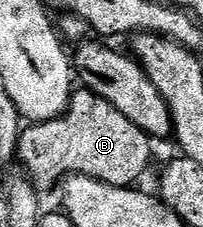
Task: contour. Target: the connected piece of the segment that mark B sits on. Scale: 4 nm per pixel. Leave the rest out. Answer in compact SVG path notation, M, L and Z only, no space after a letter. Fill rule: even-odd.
M80 88L72 92L69 107L57 119L48 121L37 121L28 124L19 137L19 152L17 154L18 164L23 164L22 172L30 177L32 185L40 190L46 191L60 184L64 179L78 175L81 177L92 177L98 181L104 181L110 185L116 185L122 189L134 186L135 181L147 169L151 161L152 138L147 136L137 123L129 123L113 103L101 99L89 89Z

